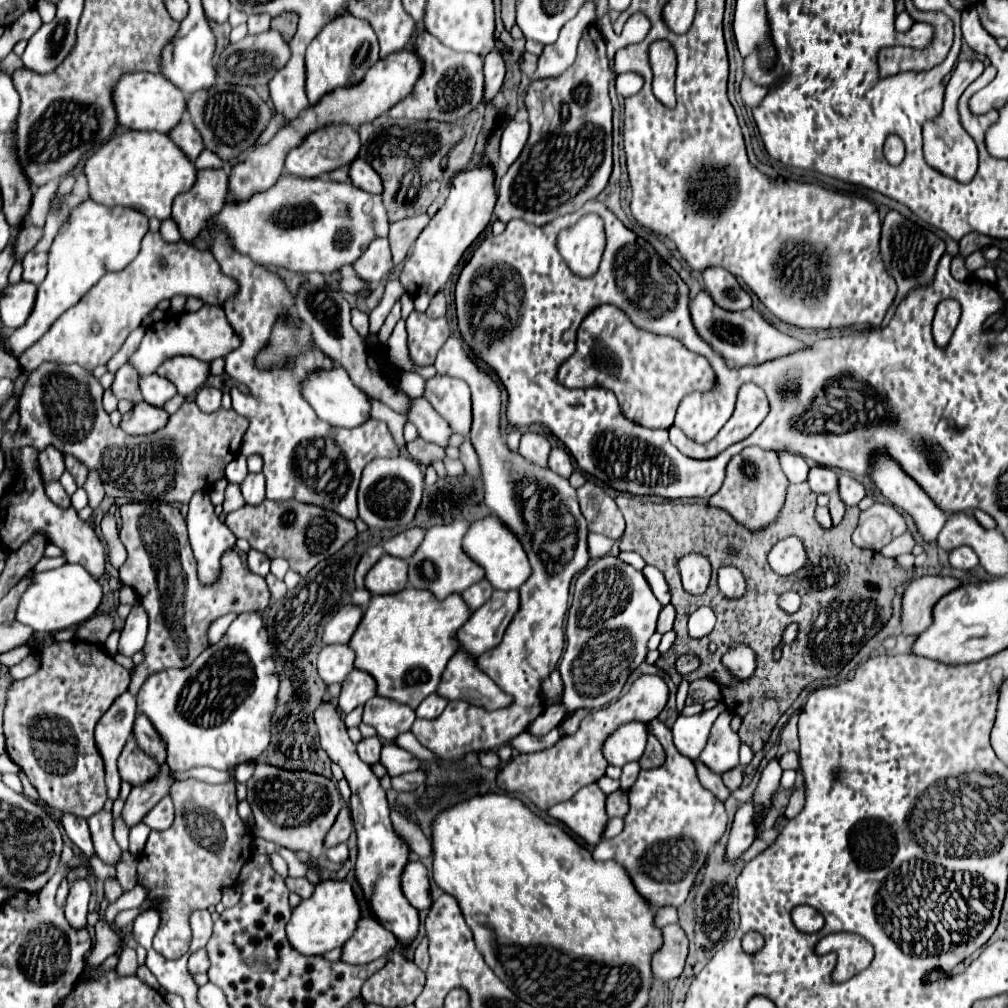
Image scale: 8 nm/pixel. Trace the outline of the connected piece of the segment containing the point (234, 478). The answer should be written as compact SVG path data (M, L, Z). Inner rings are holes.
M239 454L237 458L233 458L227 468L225 468L225 478L231 482L231 484L241 484L241 480L245 480L247 476L247 462L245 462L245 456Z

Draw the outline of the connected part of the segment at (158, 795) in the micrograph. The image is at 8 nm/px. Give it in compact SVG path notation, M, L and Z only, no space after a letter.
M163 764L157 780L151 780L151 784L143 784L141 788L131 790L123 806L123 814L121 814L123 822L129 828L139 824L143 816L153 808L153 804L157 804L163 796L169 794L169 784L173 784L173 780L169 778L169 768Z

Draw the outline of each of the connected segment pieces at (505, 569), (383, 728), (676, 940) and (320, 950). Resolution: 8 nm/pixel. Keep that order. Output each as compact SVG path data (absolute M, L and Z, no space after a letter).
M495 514L473 522L465 534L463 546L465 552L485 568L485 578L495 590L517 590L531 576L531 564L519 538Z
M373 696L363 708L363 722L377 730L377 736L391 742L399 734L409 732L415 722L415 710L395 700Z
M669 924L663 928L663 944L661 948L653 954L651 968L653 976L669 982L671 978L679 978L683 972L687 958L687 936L681 930L679 924Z
M323 880L315 886L311 898L301 900L301 904L293 910L287 936L293 948L301 954L307 956L325 954L333 948L343 946L355 934L359 920L361 920L361 910L353 886L347 880Z

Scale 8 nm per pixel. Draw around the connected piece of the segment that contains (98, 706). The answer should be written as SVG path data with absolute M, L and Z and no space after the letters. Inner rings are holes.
M33 636L39 640L39 670L23 680L15 680L9 688L7 708L5 708L5 738L7 738L7 754L11 760L21 766L29 782L39 792L39 800L57 812L69 812L79 818L91 818L97 814L105 800L107 790L103 782L103 760L93 740L93 730L105 710L113 704L117 696L121 696L129 686L129 672L117 664L105 648L97 644L85 644L81 640L57 642L53 636Z

